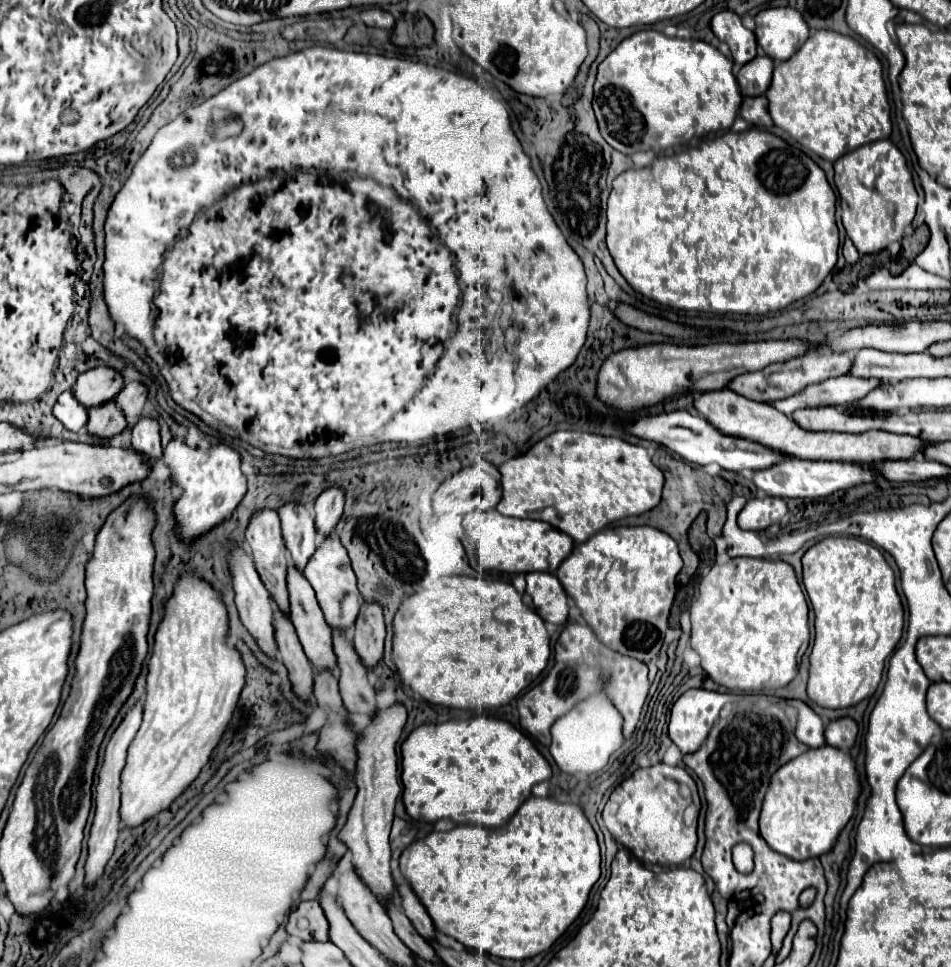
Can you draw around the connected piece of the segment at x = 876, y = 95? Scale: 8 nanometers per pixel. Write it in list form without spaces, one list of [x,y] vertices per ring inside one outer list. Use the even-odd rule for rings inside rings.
[[[834,30],[814,32],[790,60],[780,62],[766,98],[774,124],[830,162],[892,132],[880,60],[852,36]]]

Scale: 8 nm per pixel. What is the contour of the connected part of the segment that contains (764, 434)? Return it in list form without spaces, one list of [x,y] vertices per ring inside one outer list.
[[[728,388],[714,392],[700,392],[692,402],[694,410],[708,420],[718,432],[734,438],[744,438],[756,444],[762,444],[774,452],[784,454],[786,458],[800,460],[840,460],[856,464],[876,464],[884,460],[914,460],[922,456],[924,448],[930,444],[922,438],[910,434],[892,434],[886,430],[868,430],[862,434],[844,434],[844,432],[808,432],[800,428],[792,418],[784,416],[770,404],[752,402]]]

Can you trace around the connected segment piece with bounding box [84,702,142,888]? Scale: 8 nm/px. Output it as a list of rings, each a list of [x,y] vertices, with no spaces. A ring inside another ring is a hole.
[[[136,702],[128,714],[124,716],[124,720],[118,724],[118,728],[114,730],[114,734],[110,736],[110,742],[104,750],[104,764],[100,768],[98,774],[98,786],[96,786],[96,814],[94,814],[94,822],[90,828],[90,838],[88,838],[88,860],[86,860],[86,878],[84,878],[84,886],[86,888],[94,888],[96,880],[104,874],[104,866],[108,864],[112,852],[114,852],[114,844],[120,832],[120,820],[118,820],[118,808],[120,808],[120,772],[124,768],[124,756],[126,750],[130,746],[130,742],[134,740],[138,728],[142,722],[142,702]]]

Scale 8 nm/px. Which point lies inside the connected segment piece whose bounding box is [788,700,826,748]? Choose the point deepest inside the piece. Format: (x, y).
(810, 731)

